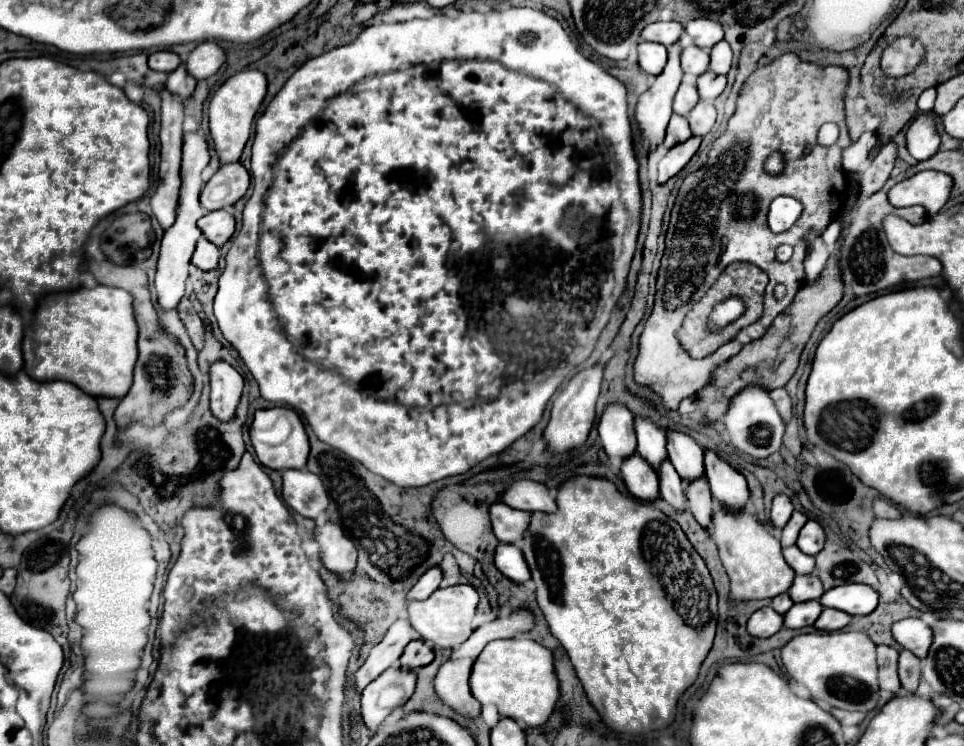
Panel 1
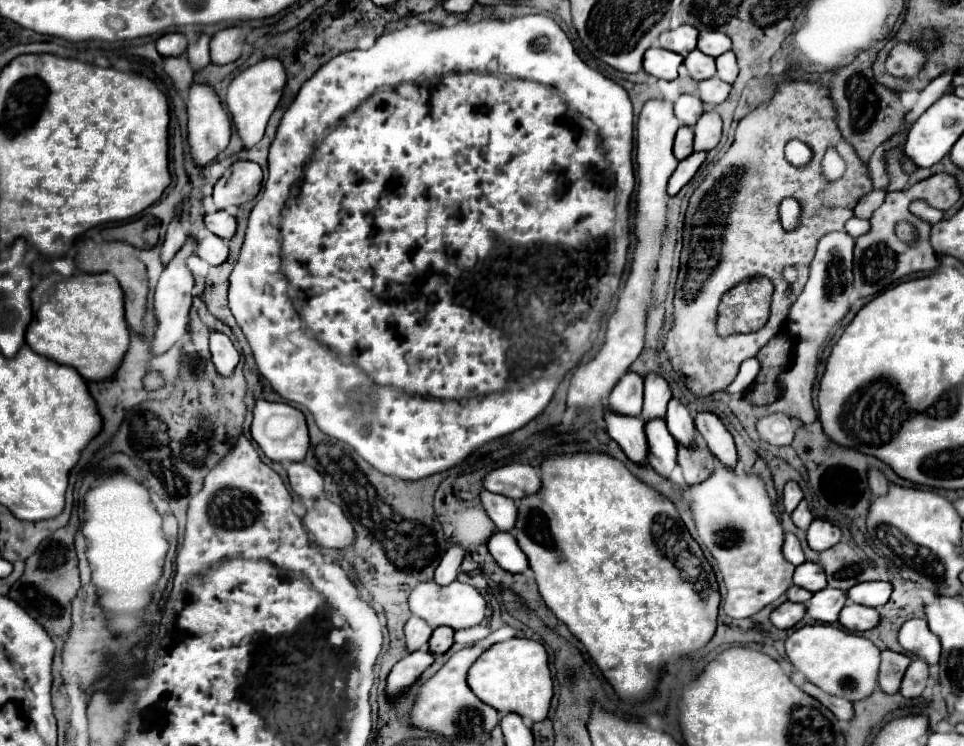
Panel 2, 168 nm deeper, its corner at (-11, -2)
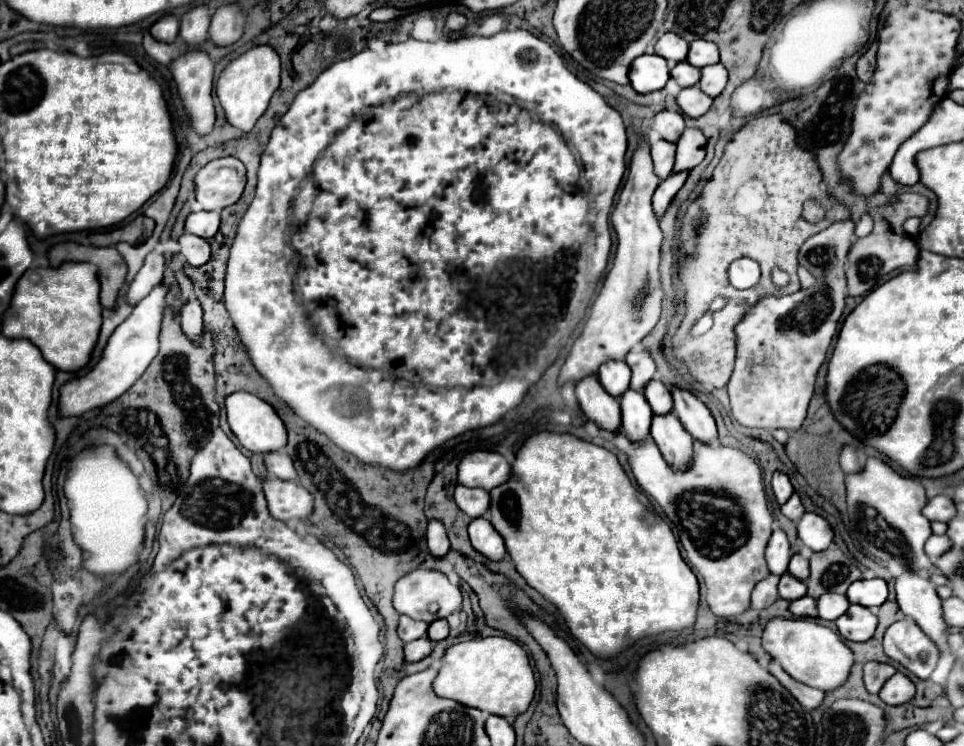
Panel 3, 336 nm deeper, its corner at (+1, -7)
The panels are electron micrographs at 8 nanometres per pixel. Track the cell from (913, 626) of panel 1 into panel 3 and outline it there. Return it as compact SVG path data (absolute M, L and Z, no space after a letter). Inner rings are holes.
M913 619L895 621L885 631L883 649L887 657L901 663L919 679L929 679L929 675L937 667L937 645L921 631L921 627Z

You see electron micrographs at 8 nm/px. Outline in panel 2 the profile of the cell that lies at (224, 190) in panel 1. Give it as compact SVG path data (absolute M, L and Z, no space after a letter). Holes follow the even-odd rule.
M235 162L225 170L221 180L215 184L213 190L213 202L217 210L225 210L229 206L241 206L249 200L253 200L263 182L261 166L255 162Z

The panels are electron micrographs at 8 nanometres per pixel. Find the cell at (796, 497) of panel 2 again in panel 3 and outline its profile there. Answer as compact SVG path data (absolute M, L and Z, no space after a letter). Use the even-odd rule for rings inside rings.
M781 471L773 473L773 493L775 493L779 505L783 505L793 493L793 485L791 485L789 477L785 473L781 473Z

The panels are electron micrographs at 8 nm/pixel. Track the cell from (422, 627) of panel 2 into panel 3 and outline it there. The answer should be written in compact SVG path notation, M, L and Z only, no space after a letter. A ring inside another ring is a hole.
M401 615L401 621L399 621L399 637L403 641L413 641L413 639L419 639L427 633L427 623L425 621L419 621L419 619L411 619L409 615Z

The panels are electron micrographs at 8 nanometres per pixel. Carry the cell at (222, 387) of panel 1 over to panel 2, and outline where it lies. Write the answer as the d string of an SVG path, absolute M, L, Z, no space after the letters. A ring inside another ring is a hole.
M211 332L211 354L217 372L221 376L231 376L235 366L239 364L239 352L225 334Z

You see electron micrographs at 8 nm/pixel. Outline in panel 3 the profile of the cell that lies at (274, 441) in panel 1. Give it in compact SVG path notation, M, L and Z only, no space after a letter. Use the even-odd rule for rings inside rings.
M245 391L231 393L225 397L225 409L227 409L229 427L245 449L249 449L253 453L263 453L263 451L279 451L285 447L287 431L285 431L283 421L275 413L275 409L269 403L265 403L263 399L259 399L257 395L245 393Z

